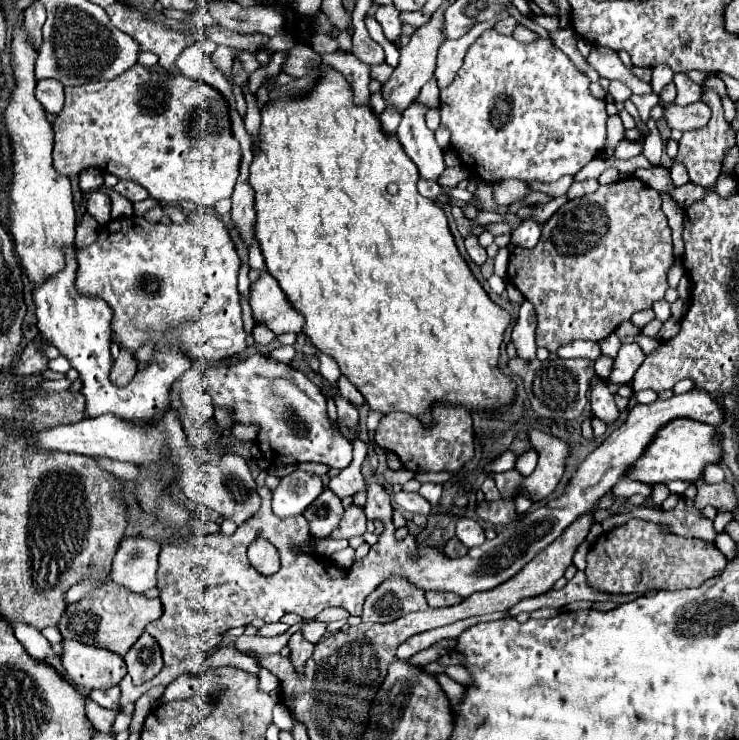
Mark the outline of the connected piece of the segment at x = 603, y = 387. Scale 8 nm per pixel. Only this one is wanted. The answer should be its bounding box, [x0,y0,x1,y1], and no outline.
[591,377,619,423]

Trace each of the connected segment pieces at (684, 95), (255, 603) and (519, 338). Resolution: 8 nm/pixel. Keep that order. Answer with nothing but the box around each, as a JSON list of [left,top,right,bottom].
[[673,73,703,105],[117,389,723,709],[513,301,537,361]]

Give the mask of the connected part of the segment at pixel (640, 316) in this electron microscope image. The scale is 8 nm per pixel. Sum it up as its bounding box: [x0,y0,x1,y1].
[631,309,655,329]

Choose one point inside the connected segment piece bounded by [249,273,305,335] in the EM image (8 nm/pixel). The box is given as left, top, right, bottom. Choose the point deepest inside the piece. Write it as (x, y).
(270, 308)

